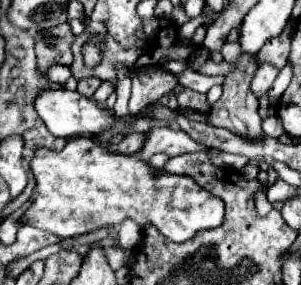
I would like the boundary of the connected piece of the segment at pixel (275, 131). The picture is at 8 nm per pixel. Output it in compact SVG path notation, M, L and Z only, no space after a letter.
M272 119L272 121L264 121L262 123L264 127L264 133L270 135L270 137L282 137L284 135L284 127L280 127L280 119Z

